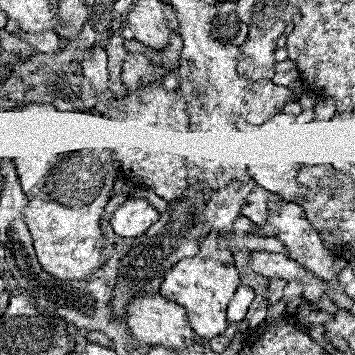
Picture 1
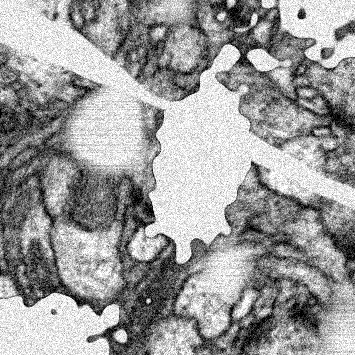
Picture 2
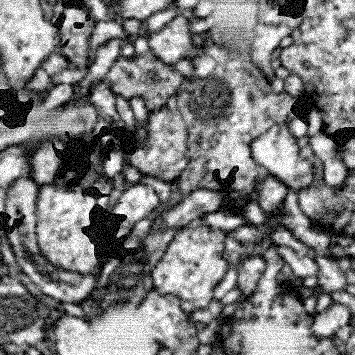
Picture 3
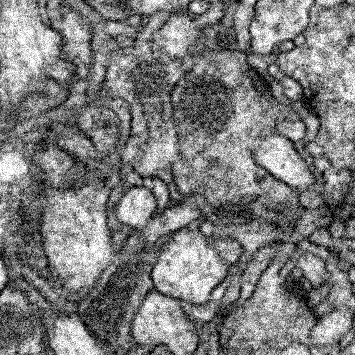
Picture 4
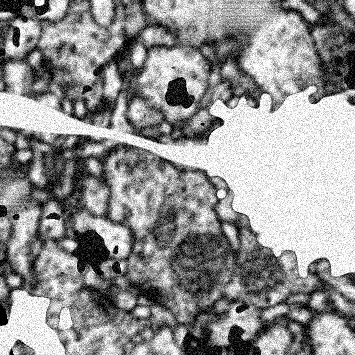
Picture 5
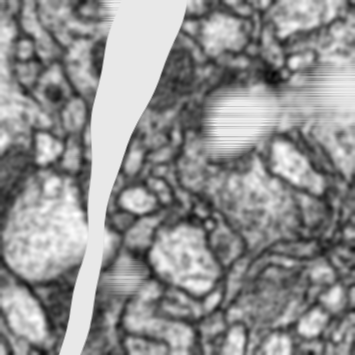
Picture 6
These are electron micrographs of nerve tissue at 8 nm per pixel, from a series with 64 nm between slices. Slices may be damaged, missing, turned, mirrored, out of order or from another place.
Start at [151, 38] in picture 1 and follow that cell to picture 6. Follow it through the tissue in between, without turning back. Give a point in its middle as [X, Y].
[220, 32]

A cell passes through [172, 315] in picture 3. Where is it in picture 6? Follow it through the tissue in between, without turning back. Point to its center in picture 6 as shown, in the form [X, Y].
[143, 321]

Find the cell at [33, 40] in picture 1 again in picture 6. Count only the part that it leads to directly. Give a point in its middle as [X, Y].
[26, 52]

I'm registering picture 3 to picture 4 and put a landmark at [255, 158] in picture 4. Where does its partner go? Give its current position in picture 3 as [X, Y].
[257, 159]

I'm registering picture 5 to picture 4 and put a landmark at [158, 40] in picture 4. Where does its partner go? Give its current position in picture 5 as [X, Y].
[263, 310]

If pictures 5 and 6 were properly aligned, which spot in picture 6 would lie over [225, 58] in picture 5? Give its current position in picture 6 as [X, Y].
[127, 255]

